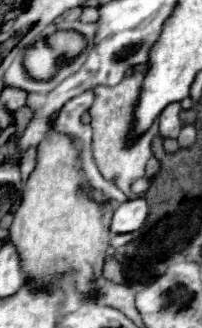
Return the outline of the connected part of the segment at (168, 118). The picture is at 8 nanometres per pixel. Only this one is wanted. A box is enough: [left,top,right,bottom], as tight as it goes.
[158,103,182,135]

